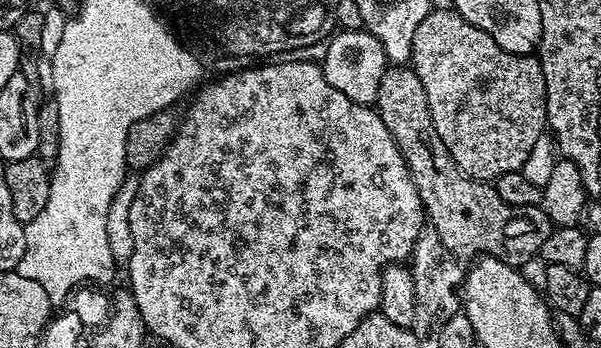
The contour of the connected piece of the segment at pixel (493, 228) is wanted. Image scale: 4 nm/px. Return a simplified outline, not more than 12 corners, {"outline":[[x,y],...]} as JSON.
{"outline":[[412,66],[385,70],[375,110],[428,226],[458,260],[518,269],[555,229],[461,174]]}

